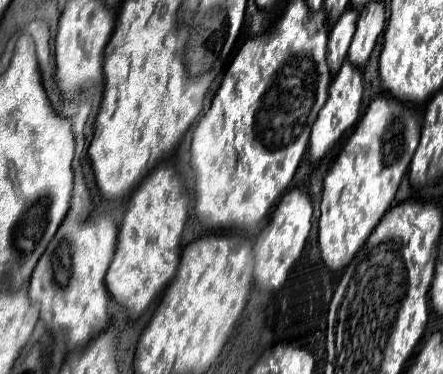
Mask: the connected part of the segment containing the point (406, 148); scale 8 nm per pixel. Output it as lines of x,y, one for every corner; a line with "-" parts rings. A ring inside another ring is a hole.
375,99
323,181
319,249
331,271
343,271
349,265
395,199
397,187
419,145
421,123
411,109
411,105
393,99

